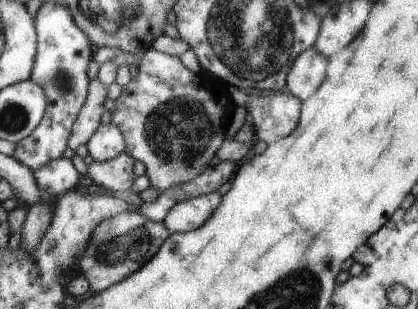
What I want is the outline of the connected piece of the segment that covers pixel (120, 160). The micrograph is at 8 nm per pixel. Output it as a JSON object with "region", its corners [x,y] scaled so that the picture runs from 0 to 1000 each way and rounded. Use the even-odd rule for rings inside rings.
{"region":[[[292,492],[263,521],[222,521],[213,534],[211,566],[230,595],[251,605],[268,625],[313,615],[328,579],[318,553],[323,521],[311,498]]]}

